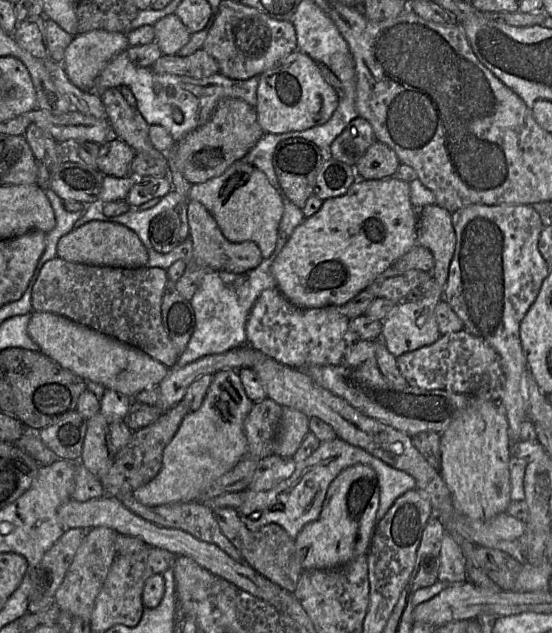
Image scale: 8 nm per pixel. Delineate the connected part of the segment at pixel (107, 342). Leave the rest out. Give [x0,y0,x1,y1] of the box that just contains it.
[28,312,169,398]

